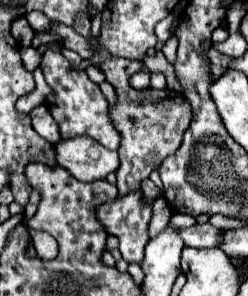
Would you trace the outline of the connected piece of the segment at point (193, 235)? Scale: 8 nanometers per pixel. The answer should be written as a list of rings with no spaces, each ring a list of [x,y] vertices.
[[[197,224],[193,228],[183,228],[179,230],[181,238],[185,240],[185,246],[191,248],[215,248],[221,244],[223,230],[215,228],[213,224]]]

